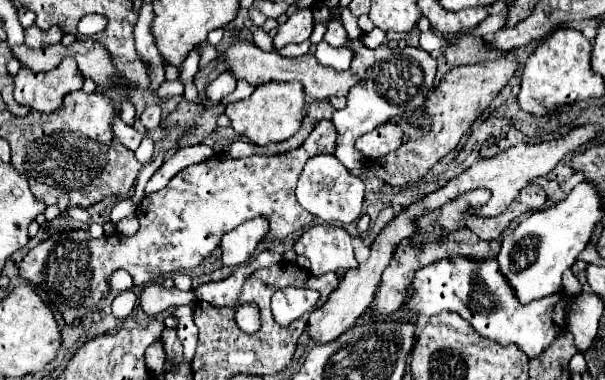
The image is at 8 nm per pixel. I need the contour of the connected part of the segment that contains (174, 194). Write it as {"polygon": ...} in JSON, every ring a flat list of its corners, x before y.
{"polygon":[[318,121,314,131,308,135,304,145,300,145,294,151,280,153,280,155,250,155,242,159,234,159,226,153,216,153,210,159,190,165,176,173,170,183,150,195,144,195,144,199,138,205,138,221,140,221,140,231,131,237,120,235,119,233,105,234,100,239,90,237,88,231,84,229,66,229,60,233,54,233,50,239,38,243,34,249,26,253,22,259,20,267,20,277,30,281,38,295,44,299,46,305,52,305,60,311,62,319,66,325,78,325,84,315,92,313,108,295,110,289,110,277,114,271,124,269,132,275,136,287,144,287,146,283,152,283,166,273,172,271,190,271,200,265,202,259,214,255,220,249,222,237,236,229,238,225,256,219,256,217,266,217,270,223,270,229,264,237,264,241,274,241,274,239,286,239,292,233,302,231,312,223,312,215,302,209,302,205,296,199,296,181,302,173,302,167,306,161,314,155,328,153,332,155,336,151,336,129,332,121]]}

